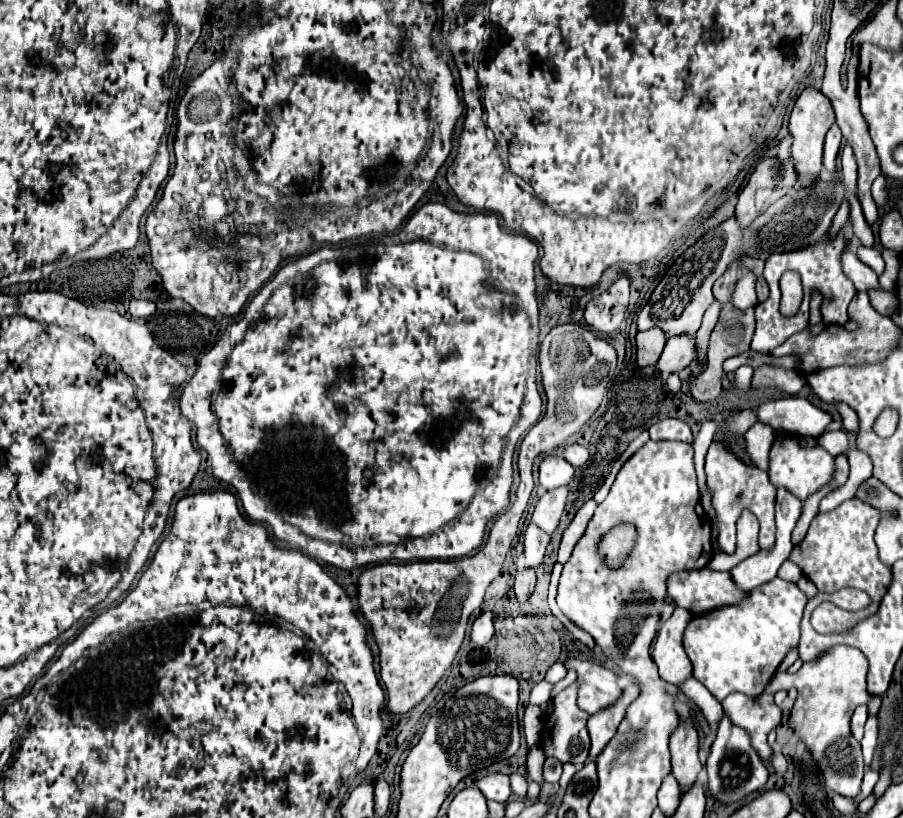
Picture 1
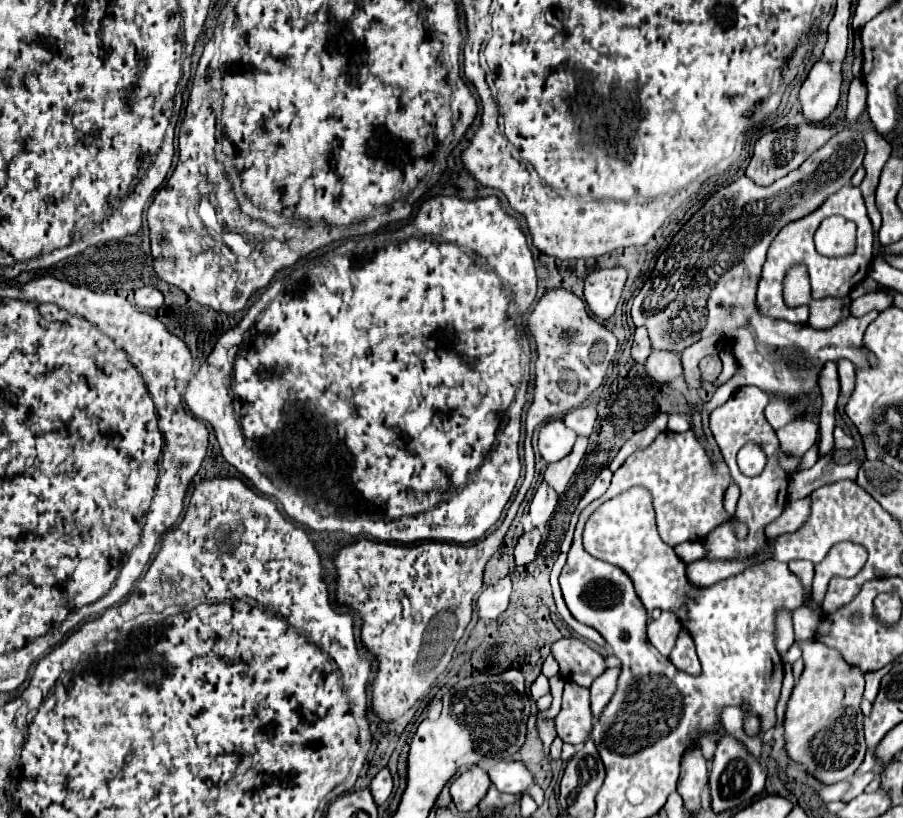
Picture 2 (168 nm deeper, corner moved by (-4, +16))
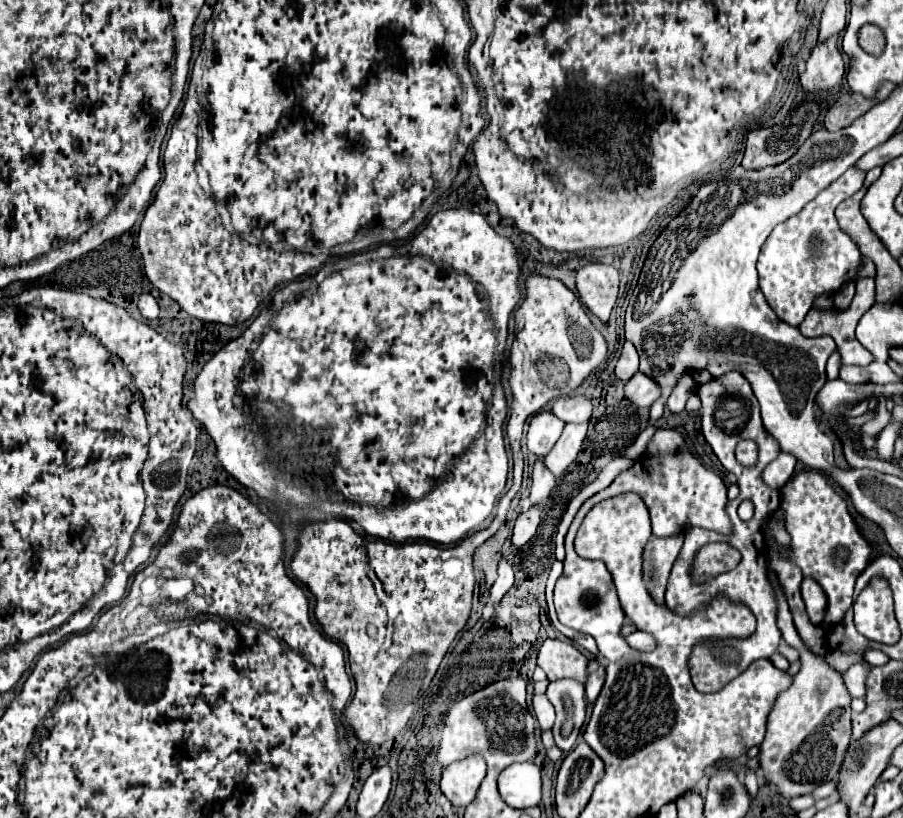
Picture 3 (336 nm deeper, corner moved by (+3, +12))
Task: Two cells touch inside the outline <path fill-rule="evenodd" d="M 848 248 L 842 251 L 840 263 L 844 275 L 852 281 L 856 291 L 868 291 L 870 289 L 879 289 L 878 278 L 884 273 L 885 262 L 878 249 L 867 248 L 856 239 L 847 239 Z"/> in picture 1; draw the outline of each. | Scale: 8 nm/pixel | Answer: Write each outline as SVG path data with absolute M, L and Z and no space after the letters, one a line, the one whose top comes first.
M847 239L848 248L856 254L856 257L872 268L876 275L881 275L885 270L885 262L881 256L881 252L878 249L867 248L859 243L856 239Z
M847 248L842 251L840 263L844 275L852 281L856 291L880 288L878 285L879 275L876 275L872 268L863 264L851 249Z

